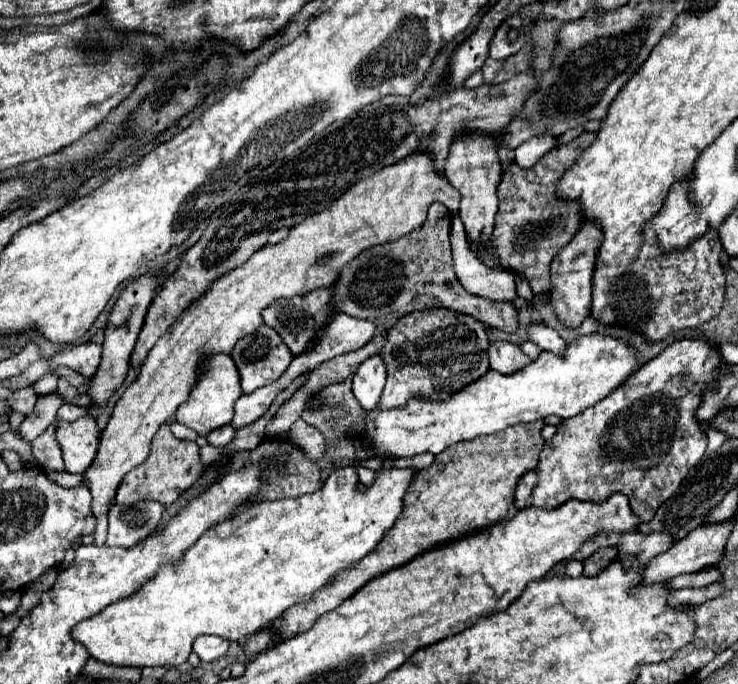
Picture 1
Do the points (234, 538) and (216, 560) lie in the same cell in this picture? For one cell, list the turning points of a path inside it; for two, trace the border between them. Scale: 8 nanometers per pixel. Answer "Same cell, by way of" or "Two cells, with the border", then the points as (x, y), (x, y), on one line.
Same cell, by way of (222, 548)

